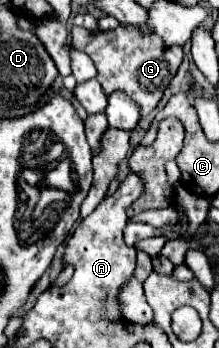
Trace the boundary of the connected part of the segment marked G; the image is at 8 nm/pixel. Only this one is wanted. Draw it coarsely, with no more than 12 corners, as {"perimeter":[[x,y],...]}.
{"perimeter":[[134,26],[90,32],[72,46],[98,70],[107,96],[126,92],[144,116],[182,64],[158,34]]}

